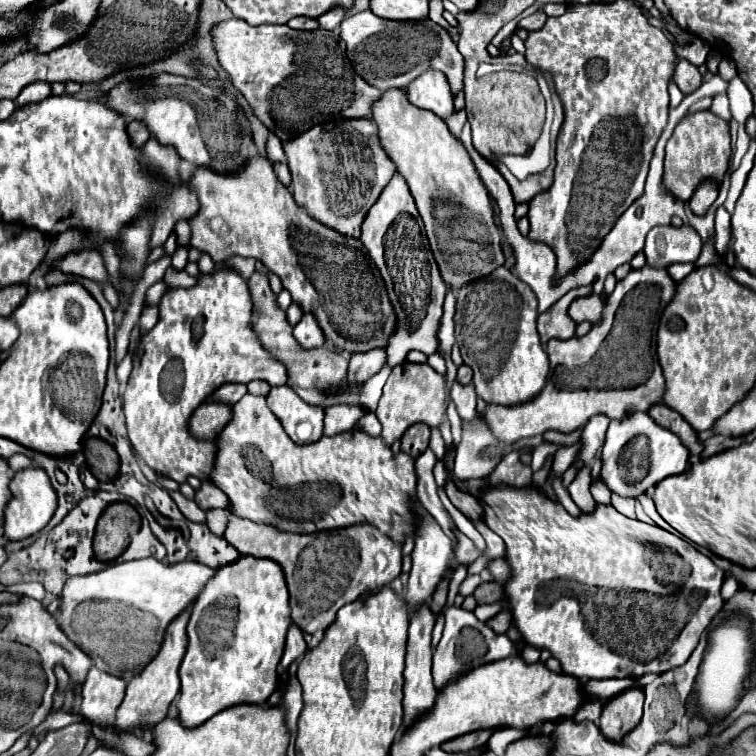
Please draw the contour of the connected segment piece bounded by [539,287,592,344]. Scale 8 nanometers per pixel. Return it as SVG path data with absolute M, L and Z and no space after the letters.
M589 287L571 289L553 304L547 312L539 314L539 334L541 334L543 344L545 344L547 340L551 340L551 338L567 340L567 338L573 338L573 336L575 336L577 324L575 324L573 318L569 316L568 307L575 298L587 296L587 294L591 293L592 290Z

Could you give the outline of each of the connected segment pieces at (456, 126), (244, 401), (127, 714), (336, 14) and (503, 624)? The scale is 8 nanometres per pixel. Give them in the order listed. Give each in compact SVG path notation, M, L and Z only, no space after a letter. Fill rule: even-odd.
M465 108L453 114L452 119L444 119L449 131L455 136L458 137L462 131L464 124L467 122L467 114Z
M245 394L237 404L231 406L231 422L221 430L221 434L217 436L215 440L215 446L217 446L217 454L215 454L215 466L211 470L211 476L209 480L221 488L227 498L229 498L229 512L231 514L237 514L239 518L247 518L247 520L253 520L253 522L261 522L261 524L271 524L275 526L277 530L281 532L295 532L295 534L313 534L313 532L319 532L319 530L331 530L331 528L345 528L345 526L353 526L353 524L361 524L361 522L371 522L375 524L379 530L385 530L385 534L389 534L393 540L397 542L403 542L405 534L411 534L413 536L413 530L415 530L415 516L411 514L411 508L409 508L409 496L415 492L415 484L417 484L417 478L415 478L415 466L413 466L413 458L409 458L407 454L399 452L397 456L391 454L389 446L385 446L385 442L381 438L373 438L369 434L365 434L363 430L349 430L345 434L337 434L337 436L323 436L321 440L313 442L313 444L295 444L293 440L287 438L285 434L285 428L281 426L281 420L269 410L269 406L265 404L265 398L263 396L253 396L253 394ZM303 486L303 508L273 508L273 500L279 502L285 500L285 496L289 498L289 492L279 492L281 488L301 488Z
M189 606L189 610L185 610L185 614L181 614L181 618L177 618L177 622L171 622L167 626L165 636L163 636L163 644L161 644L157 656L137 676L133 676L133 680L129 682L127 692L125 692L125 702L117 710L115 726L119 730L131 732L139 724L153 726L155 722L159 722L161 718L167 716L167 708L173 702L173 698L179 694L179 688L181 688L181 682L179 682L179 666L181 666L181 658L185 656L185 650L187 650L185 626L189 622L191 610L193 610L193 606Z
M335 6L333 10L327 10L325 14L321 14L321 18L317 18L317 20L319 20L321 28L325 28L325 30L335 30L335 28L341 24L343 16L345 16L345 10L341 10L341 6Z
M503 608L495 618L491 618L489 622L487 622L487 626L491 626L495 632L499 632L499 634L503 634L503 632L507 632L509 630L509 626L511 626L511 616L509 616L509 610L507 608Z

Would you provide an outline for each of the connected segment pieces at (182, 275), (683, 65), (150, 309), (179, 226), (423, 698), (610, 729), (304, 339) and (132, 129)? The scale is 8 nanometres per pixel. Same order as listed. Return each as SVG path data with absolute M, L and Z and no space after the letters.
M169 267L166 270L165 281L167 285L171 288L182 287L182 288L191 288L193 287L197 280L187 274L185 270L176 271L172 267Z
M679 60L679 64L675 66L675 76L673 78L675 78L675 82L677 82L677 86L683 94L691 94L703 82L697 66L691 64L689 60Z
M158 305L145 306L140 317L140 330L142 334L151 330L159 319Z
M179 220L175 226L175 233L177 235L177 244L181 246L189 246L189 240L191 238L191 229L186 220Z
M429 604L421 606L421 610L417 610L417 614L409 614L408 639L406 644L405 656L405 688L403 688L403 708L405 708L405 718L403 718L403 726L409 726L417 716L421 716L423 712L427 712L437 696L437 690L433 686L433 678L431 678L431 656L433 656L433 648L431 648L432 630L435 626L435 614L429 610Z
M639 686L627 688L625 692L611 698L601 712L599 728L611 740L621 740L629 730L633 730L643 716L645 694Z
M305 314L301 318L301 322L293 330L293 336L303 348L317 348L321 346L321 342L325 342L321 326L317 326L317 318L313 318L313 314Z
M139 120L129 122L129 126L127 126L127 134L129 134L129 140L131 140L131 144L133 144L135 148L143 146L143 144L147 142L147 138L149 138L149 130L147 130L147 126L145 126L143 122L139 122Z

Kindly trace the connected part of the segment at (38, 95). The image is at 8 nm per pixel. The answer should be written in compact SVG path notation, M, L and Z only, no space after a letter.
M43 80L31 82L17 96L17 106L25 106L25 104L31 104L31 102L39 102L39 100L47 98L49 94L51 94L51 84L49 82L43 82Z

